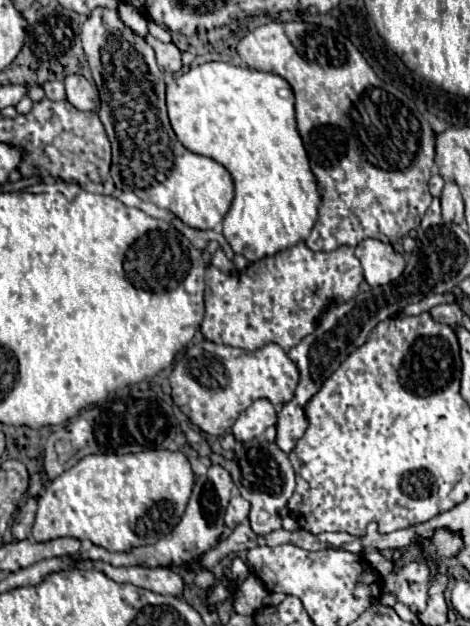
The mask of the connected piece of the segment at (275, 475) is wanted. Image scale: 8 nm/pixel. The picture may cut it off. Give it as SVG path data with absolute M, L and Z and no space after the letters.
M256 437L248 443L238 443L234 467L230 471L234 485L240 495L250 501L250 527L256 535L268 535L272 531L282 529L280 509L286 507L288 499L294 491L294 469L284 451L276 447L276 441L266 441L264 437Z

